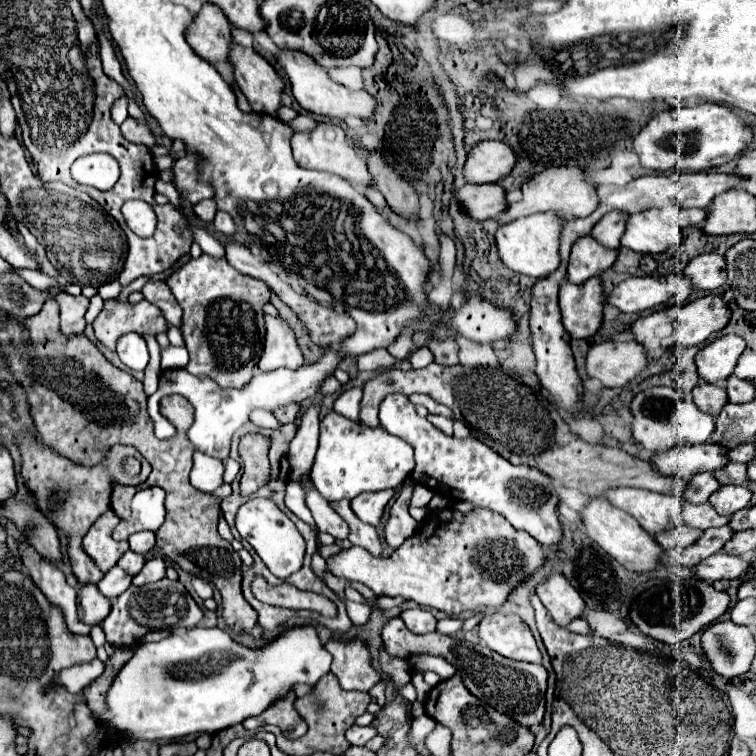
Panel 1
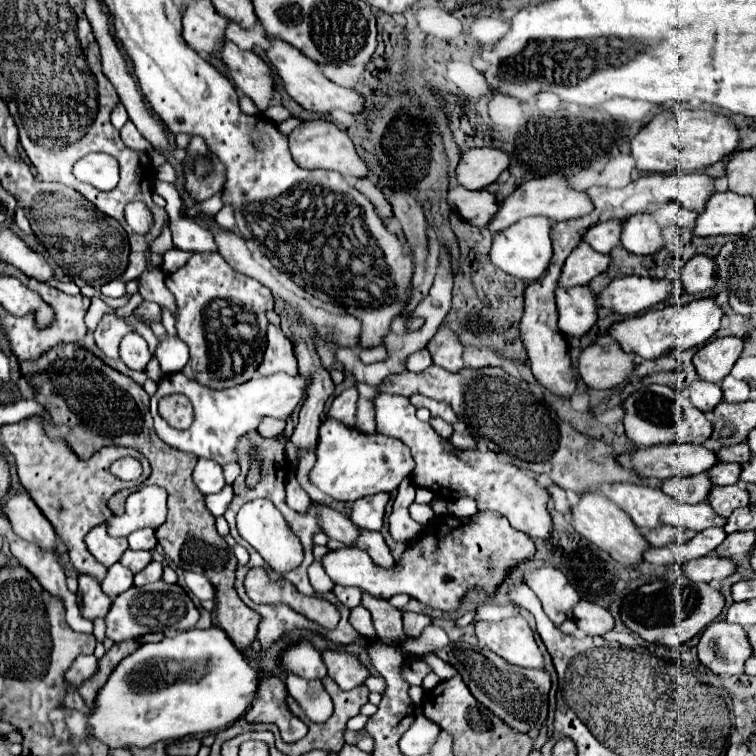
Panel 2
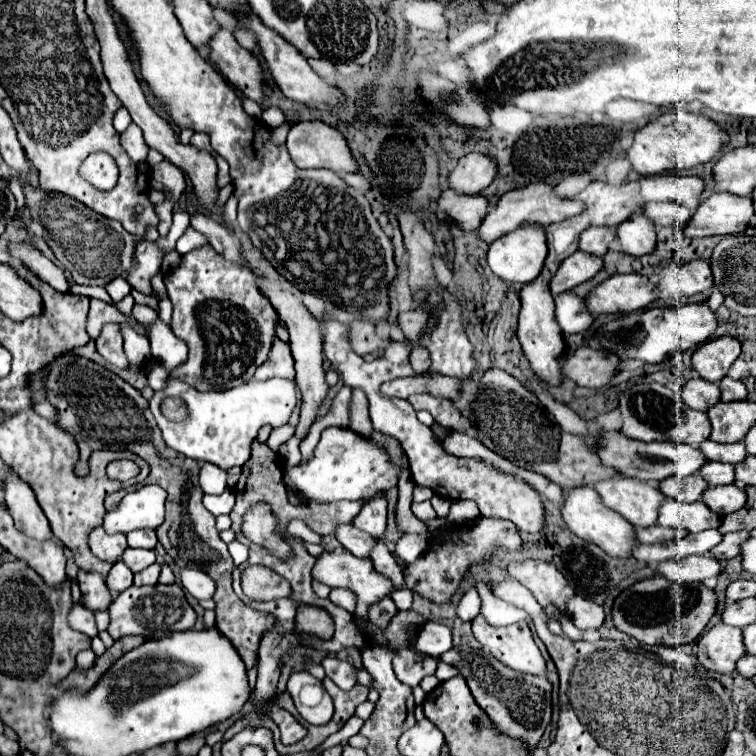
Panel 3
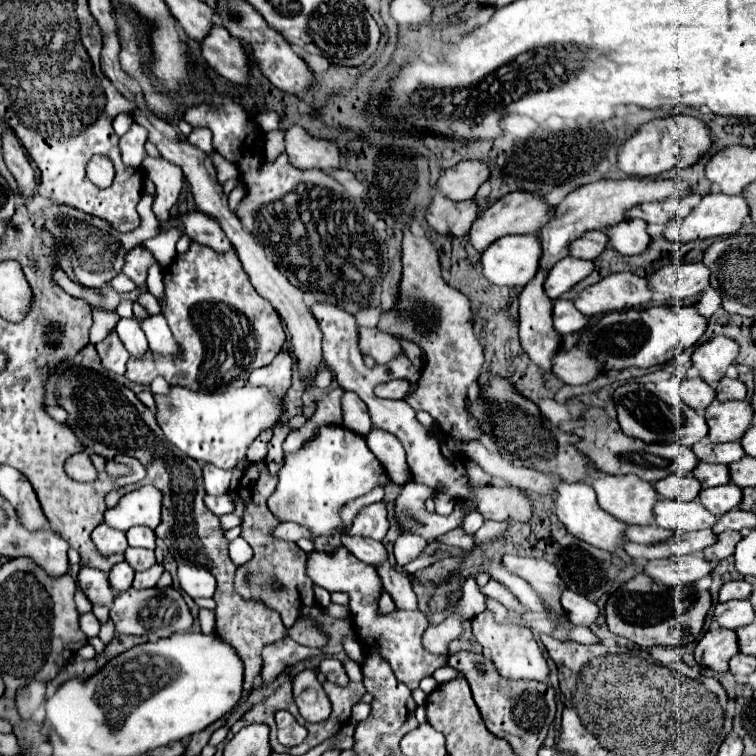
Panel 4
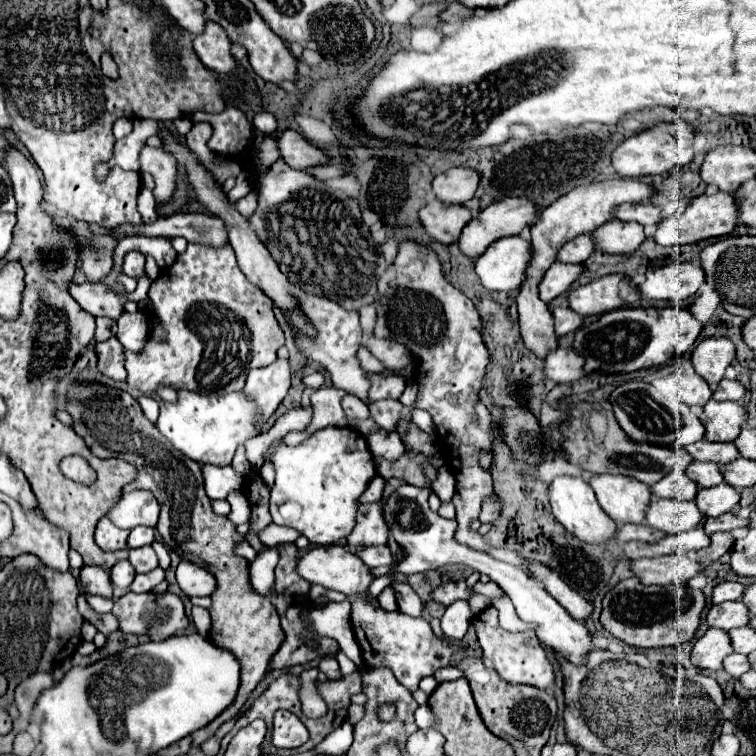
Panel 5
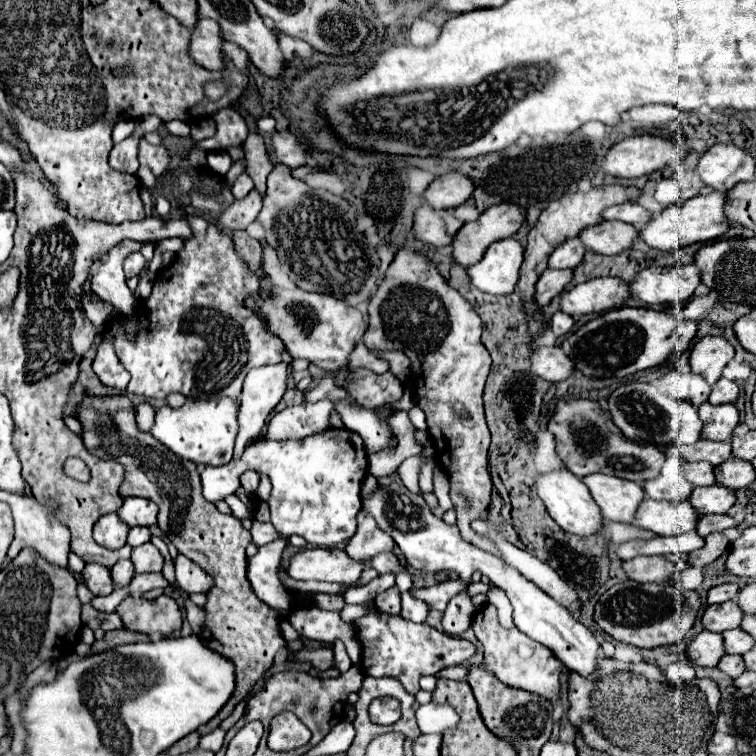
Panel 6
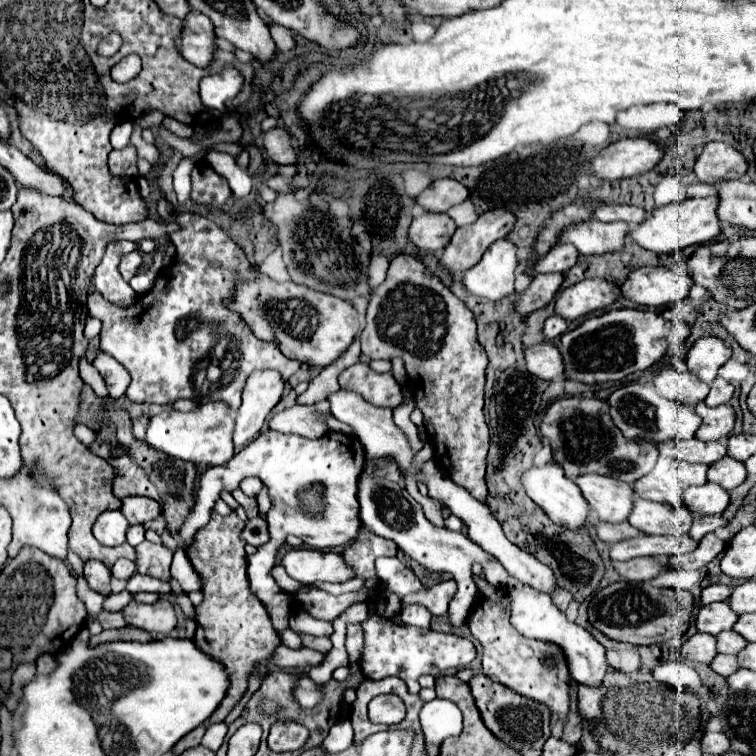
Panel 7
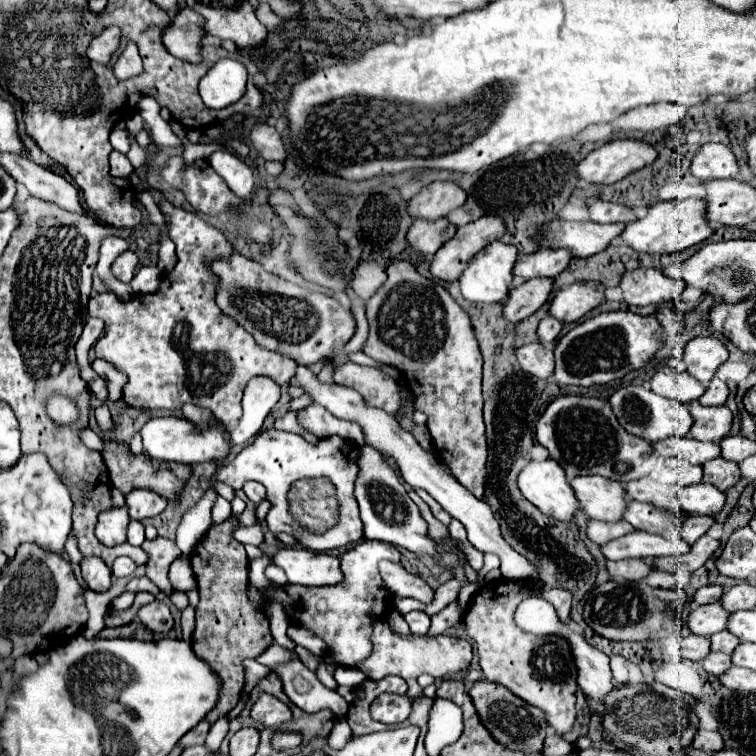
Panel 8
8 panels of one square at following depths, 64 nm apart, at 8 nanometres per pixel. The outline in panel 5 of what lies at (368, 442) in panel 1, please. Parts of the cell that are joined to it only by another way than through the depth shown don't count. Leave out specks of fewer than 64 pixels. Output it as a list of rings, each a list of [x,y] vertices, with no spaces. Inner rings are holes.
[[[328,426],[314,432],[296,446],[270,446],[264,462],[272,460],[276,486],[270,494],[272,522],[294,528],[304,534],[310,544],[338,544],[356,524],[356,500],[376,476],[372,454],[360,432],[352,428]]]

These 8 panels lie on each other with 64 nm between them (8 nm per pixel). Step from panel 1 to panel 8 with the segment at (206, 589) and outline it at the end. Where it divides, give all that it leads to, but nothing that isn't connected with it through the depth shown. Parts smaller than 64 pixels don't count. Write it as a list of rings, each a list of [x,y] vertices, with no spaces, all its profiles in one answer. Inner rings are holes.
[[[178,558],[178,560],[172,562],[170,572],[168,572],[168,578],[170,578],[172,588],[176,588],[176,590],[188,592],[188,590],[196,588],[196,578],[194,578],[192,566],[190,566],[190,562],[186,562],[182,558]]]

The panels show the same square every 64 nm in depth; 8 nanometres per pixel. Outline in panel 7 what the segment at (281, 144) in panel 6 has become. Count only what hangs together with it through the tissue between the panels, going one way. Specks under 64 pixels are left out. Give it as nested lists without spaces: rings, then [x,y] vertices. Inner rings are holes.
[[[272,128],[264,132],[264,154],[274,164],[294,164],[296,152],[292,150],[290,136],[282,128]]]

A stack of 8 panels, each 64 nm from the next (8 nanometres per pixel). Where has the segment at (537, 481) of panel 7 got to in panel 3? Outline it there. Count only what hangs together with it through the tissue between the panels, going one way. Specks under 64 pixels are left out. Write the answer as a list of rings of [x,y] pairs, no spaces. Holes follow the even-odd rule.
[[[580,486],[580,488],[568,490],[562,504],[560,504],[560,514],[562,514],[562,520],[566,522],[566,526],[570,528],[572,534],[576,534],[582,540],[588,540],[588,542],[596,544],[598,548],[602,548],[604,552],[608,552],[614,558],[628,558],[632,546],[636,544],[634,526],[628,524],[614,510],[606,508],[600,502],[600,496],[592,486]]]

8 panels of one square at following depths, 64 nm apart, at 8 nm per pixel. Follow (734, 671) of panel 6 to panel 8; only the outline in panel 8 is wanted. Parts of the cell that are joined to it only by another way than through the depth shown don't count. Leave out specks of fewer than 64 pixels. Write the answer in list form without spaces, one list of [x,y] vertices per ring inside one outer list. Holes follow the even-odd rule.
[[[710,652],[710,654],[702,660],[702,668],[704,668],[708,674],[714,674],[714,676],[720,676],[720,674],[726,672],[730,666],[732,666],[732,662],[730,662],[730,656],[728,656],[728,654]]]

